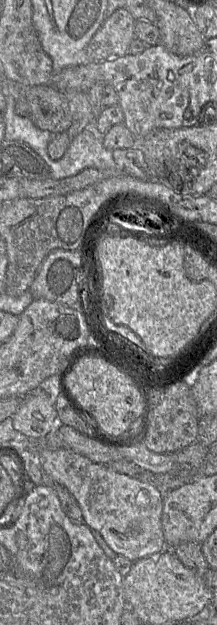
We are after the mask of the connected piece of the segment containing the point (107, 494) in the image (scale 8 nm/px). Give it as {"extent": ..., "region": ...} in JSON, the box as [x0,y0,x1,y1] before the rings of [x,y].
{"extent":[37,449,166,562],"region":[[[67,449],[40,450],[37,462],[53,483],[65,487],[71,493],[80,506],[84,523],[90,529],[99,532],[117,555],[134,562],[141,558],[158,555],[166,549],[161,522],[164,493],[155,486],[115,472],[108,465],[94,463],[87,457]]]}

